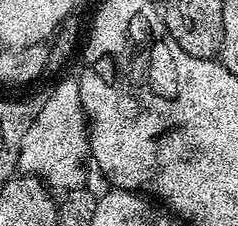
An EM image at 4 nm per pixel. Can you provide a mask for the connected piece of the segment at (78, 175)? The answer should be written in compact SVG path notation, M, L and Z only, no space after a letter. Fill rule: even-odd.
M77 80L62 81L47 95L46 102L41 102L38 117L24 134L17 172L45 179L51 190L69 191L83 188L86 161L88 165L90 160L90 135L80 103L80 87Z

